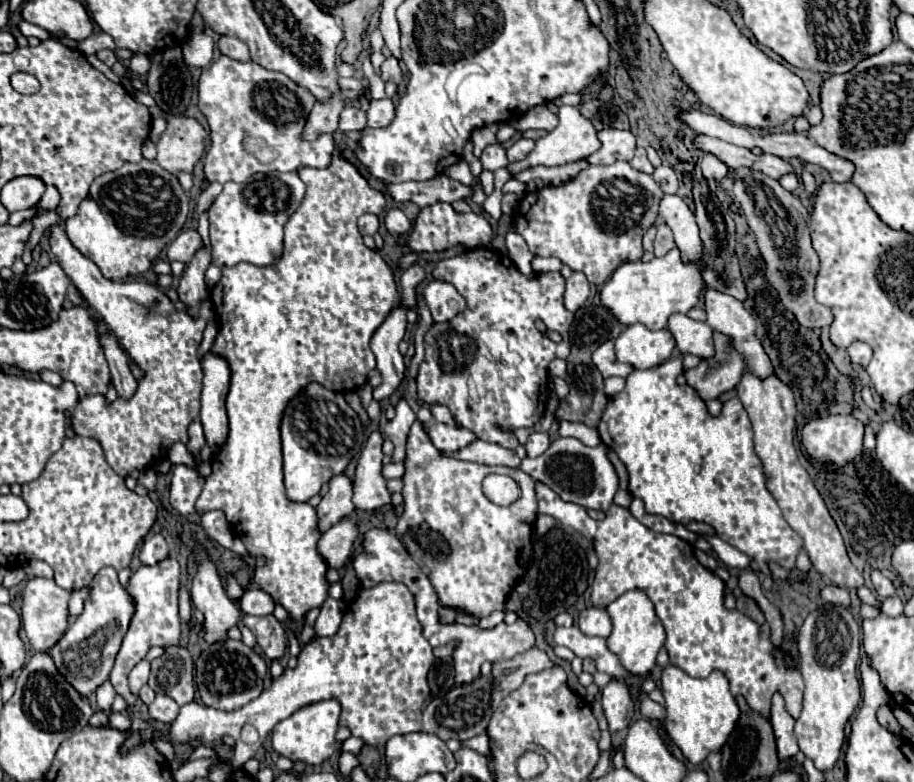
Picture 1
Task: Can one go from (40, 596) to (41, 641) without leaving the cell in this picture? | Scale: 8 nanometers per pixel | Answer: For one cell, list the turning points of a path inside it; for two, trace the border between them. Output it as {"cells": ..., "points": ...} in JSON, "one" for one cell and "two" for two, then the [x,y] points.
{"cells":"one","points":[[35,618]]}

